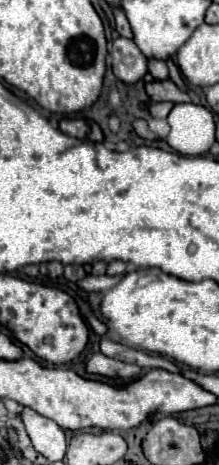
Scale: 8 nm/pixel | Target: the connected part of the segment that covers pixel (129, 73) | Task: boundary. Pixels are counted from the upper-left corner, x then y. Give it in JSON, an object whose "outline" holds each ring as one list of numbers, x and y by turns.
{"outline":[[116,38,110,50,114,76,124,84,136,84,148,72,148,58,128,38]]}

